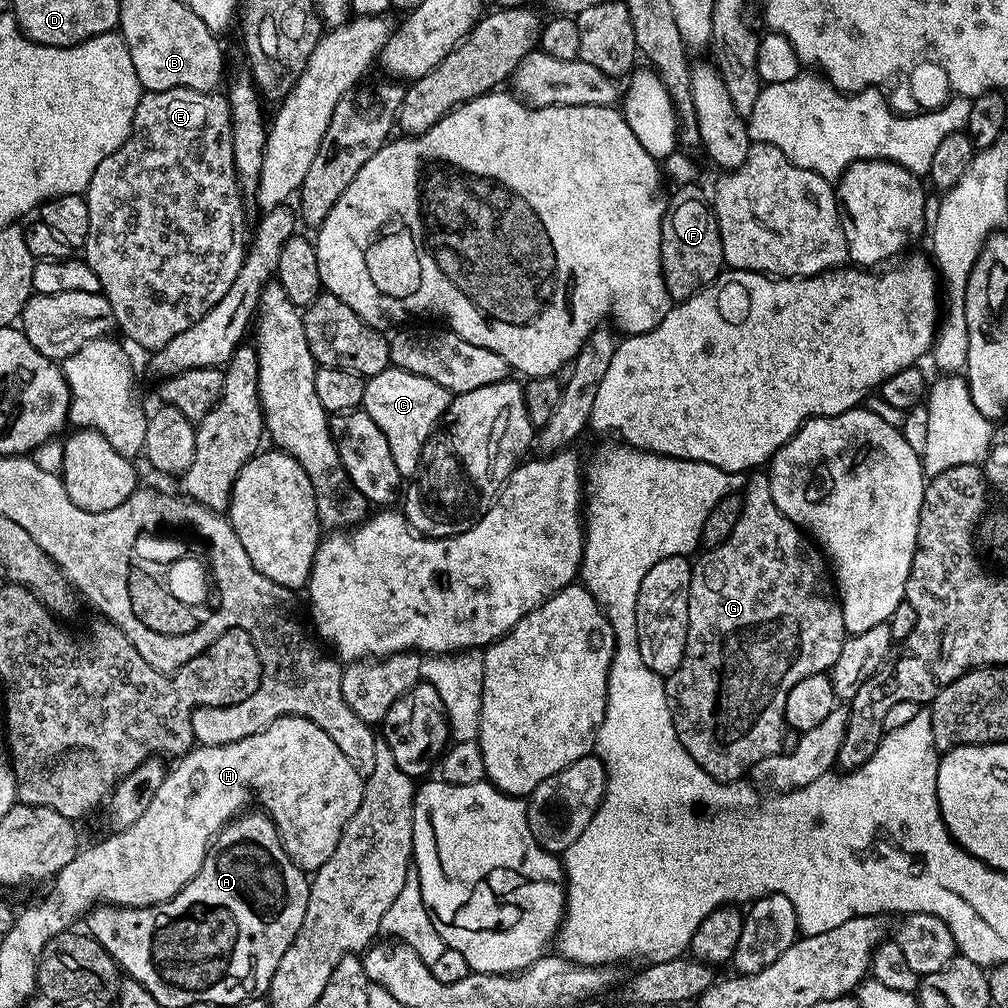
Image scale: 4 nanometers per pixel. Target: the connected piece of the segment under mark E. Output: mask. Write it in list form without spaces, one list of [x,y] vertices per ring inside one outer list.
[[[171,88],[170,90],[162,90],[161,92],[144,92],[138,102],[138,110],[134,114],[134,122],[132,123],[132,132],[126,138],[126,142],[122,142],[122,146],[118,146],[118,150],[114,150],[114,154],[110,154],[110,158],[102,158],[102,162],[98,162],[98,170],[94,170],[94,174],[90,178],[86,189],[86,199],[88,209],[90,210],[90,234],[86,234],[86,242],[82,249],[82,258],[90,266],[90,270],[94,270],[94,274],[98,274],[98,282],[100,283],[100,292],[110,302],[110,310],[112,311],[112,319],[117,329],[121,328],[134,343],[140,348],[148,348],[147,350],[155,350],[166,346],[166,342],[170,342],[170,338],[174,338],[177,334],[182,334],[182,330],[190,330],[190,326],[194,326],[194,322],[198,322],[205,316],[210,309],[218,306],[218,302],[222,302],[222,298],[226,294],[226,290],[230,290],[230,286],[234,286],[234,278],[238,278],[238,270],[242,270],[242,262],[246,253],[246,236],[244,238],[244,200],[240,190],[240,179],[236,177],[236,167],[234,166],[234,146],[232,145],[232,119],[230,118],[230,110],[228,109],[228,97],[219,91],[199,92],[198,90],[190,90],[189,88]]]

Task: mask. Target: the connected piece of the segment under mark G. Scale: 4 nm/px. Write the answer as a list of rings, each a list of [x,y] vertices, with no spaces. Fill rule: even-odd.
[[[753,471],[751,475],[747,477],[747,479],[748,478],[748,485],[745,486],[744,492],[742,491],[744,509],[742,510],[742,514],[738,518],[738,522],[734,526],[734,530],[730,534],[730,538],[726,538],[726,542],[724,544],[718,544],[709,547],[707,551],[705,551],[708,553],[706,553],[700,561],[697,559],[695,563],[693,563],[692,581],[690,582],[690,598],[688,599],[688,637],[686,638],[686,650],[684,651],[684,657],[682,658],[682,662],[678,666],[678,670],[674,670],[672,672],[672,675],[667,677],[664,682],[664,689],[666,690],[666,694],[668,695],[668,705],[670,706],[670,710],[672,711],[676,733],[678,734],[678,738],[682,742],[682,746],[686,746],[686,754],[690,754],[690,758],[694,758],[694,762],[698,762],[698,766],[702,766],[702,770],[706,770],[706,774],[710,774],[716,780],[722,780],[725,782],[739,781],[741,777],[743,777],[740,776],[743,774],[743,772],[744,775],[751,773],[752,768],[755,766],[755,764],[757,764],[758,762],[762,762],[762,758],[772,756],[785,747],[784,732],[786,733],[786,725],[784,722],[784,707],[786,706],[786,698],[790,694],[790,690],[792,689],[792,687],[794,687],[795,684],[797,684],[798,682],[802,682],[802,678],[806,678],[810,674],[814,674],[815,672],[827,673],[829,669],[831,669],[832,665],[835,664],[836,659],[839,656],[839,652],[842,650],[846,639],[846,633],[844,630],[844,615],[842,614],[842,610],[840,609],[837,597],[833,595],[833,593],[832,596],[830,593],[828,593],[828,584],[830,588],[830,580],[829,577],[828,580],[826,577],[824,577],[824,564],[826,568],[826,560],[822,555],[821,549],[817,547],[817,545],[813,543],[813,541],[809,539],[807,535],[802,534],[801,529],[797,528],[791,520],[788,520],[786,517],[784,517],[784,515],[782,515],[782,513],[780,513],[780,511],[778,510],[778,506],[776,505],[776,503],[774,502],[774,498],[772,497],[772,491],[770,490],[770,482],[768,481],[767,471]]]

